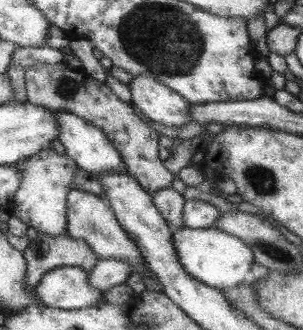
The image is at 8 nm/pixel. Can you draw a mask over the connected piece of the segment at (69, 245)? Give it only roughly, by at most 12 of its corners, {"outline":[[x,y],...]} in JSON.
{"outline":[[66,231],[37,232],[23,252],[25,286],[35,295],[43,273],[61,265],[89,271],[98,260]]}

